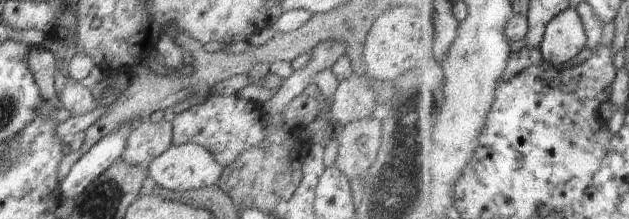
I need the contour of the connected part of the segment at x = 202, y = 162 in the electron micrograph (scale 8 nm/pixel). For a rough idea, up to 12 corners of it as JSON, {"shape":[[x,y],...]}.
{"shape":[[172,145],[150,162],[150,182],[182,192],[216,187],[208,149]]}

